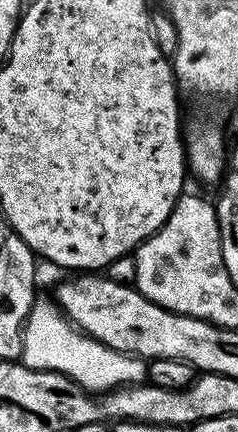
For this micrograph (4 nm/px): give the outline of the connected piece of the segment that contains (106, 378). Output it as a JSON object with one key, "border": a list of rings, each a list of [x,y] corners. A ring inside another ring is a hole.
{"border":[[[36,303],[32,308],[24,331],[23,364],[32,369],[65,373],[89,391],[111,391],[145,380],[145,362],[141,358],[131,353],[120,353],[119,350],[88,336],[73,325],[55,304],[52,305]]]}

